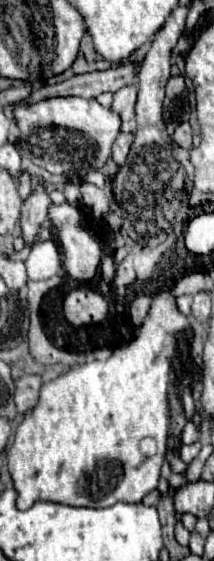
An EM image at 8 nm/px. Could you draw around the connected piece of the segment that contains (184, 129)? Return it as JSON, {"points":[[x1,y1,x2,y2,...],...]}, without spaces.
{"points":[[181,123,175,133,173,133,173,141,183,147,183,149,191,149,193,147,193,131,191,131,191,125,189,123]]}

